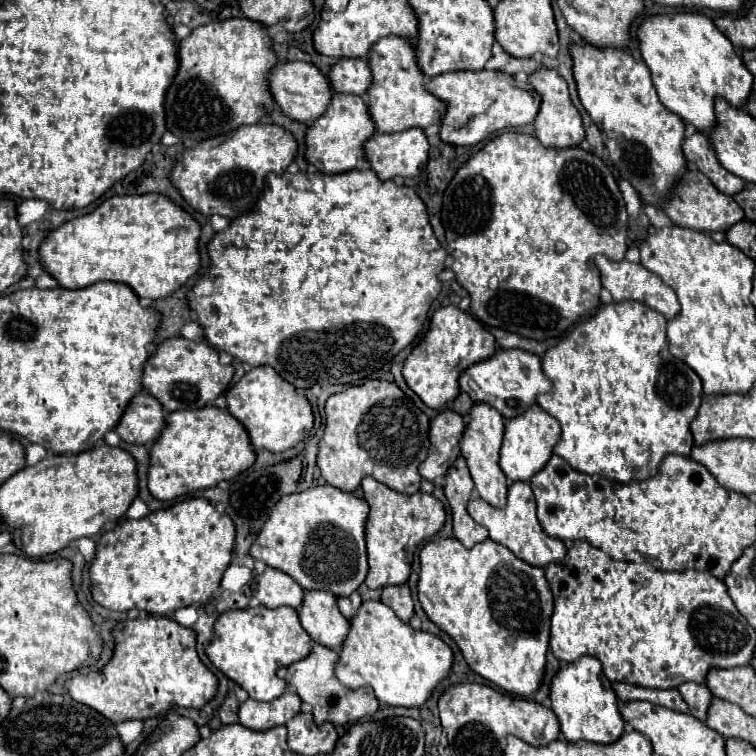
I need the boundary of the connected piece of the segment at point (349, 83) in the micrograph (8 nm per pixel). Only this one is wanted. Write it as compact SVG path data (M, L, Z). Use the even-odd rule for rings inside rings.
M343 58L331 68L329 80L335 92L363 96L371 88L371 68L365 58Z

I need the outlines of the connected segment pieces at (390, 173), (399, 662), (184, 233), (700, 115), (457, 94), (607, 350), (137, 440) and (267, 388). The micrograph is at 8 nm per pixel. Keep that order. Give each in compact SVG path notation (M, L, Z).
M421 128L375 134L365 142L365 154L381 180L393 180L395 176L413 178L427 166L429 140Z
M367 600L361 604L355 618L351 618L351 634L339 654L335 674L339 682L351 690L371 686L375 698L387 706L419 708L433 690L449 676L453 668L453 650L435 634L413 630L399 622L389 606Z
M163 194L113 196L81 218L69 220L53 230L39 248L41 264L63 288L87 288L101 280L115 280L131 286L139 298L167 298L179 290L201 268L199 256L201 224Z
M683 12L647 18L639 28L639 48L651 70L661 104L699 132L711 132L717 126L717 98L727 100L731 106L745 106L751 96L753 74L731 40L703 14Z
M499 70L447 72L427 78L425 86L431 94L447 102L447 114L441 122L441 140L455 146L473 146L497 130L531 124L541 106L541 100L531 90L519 88L511 74Z
M613 302L607 306L601 306L599 312L595 316L591 316L585 322L575 324L575 328L569 332L569 336L565 340L561 340L557 346L553 346L551 350L547 350L547 354L543 356L543 370L545 376L553 382L553 394L543 394L537 398L537 404L549 412L553 418L559 420L561 424L561 440L559 446L555 446L555 454L561 456L563 460L569 462L569 466L577 472L585 472L585 474L599 474L607 480L615 480L619 484L631 484L635 482L643 482L653 478L659 472L659 466L663 462L665 456L669 454L681 454L681 456L689 456L691 448L693 448L693 434L691 434L691 422L695 420L701 400L703 400L703 384L699 380L699 376L681 360L677 360L675 356L671 356L669 352L669 344L667 344L667 318L655 310L651 310L645 304L639 302Z
M141 392L131 400L131 406L123 414L123 424L119 424L115 432L125 442L151 446L161 436L165 424L165 412L159 400Z
M255 366L227 392L229 412L245 426L255 448L285 452L303 442L313 426L315 414L311 402L297 394L297 388L285 382L271 366Z

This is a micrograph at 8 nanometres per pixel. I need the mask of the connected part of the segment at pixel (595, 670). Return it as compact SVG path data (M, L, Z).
M587 656L579 662L563 666L551 684L551 708L559 718L561 732L569 742L595 742L613 744L625 732L625 720L619 712L619 700L611 688L611 682L603 674L603 666L597 658Z

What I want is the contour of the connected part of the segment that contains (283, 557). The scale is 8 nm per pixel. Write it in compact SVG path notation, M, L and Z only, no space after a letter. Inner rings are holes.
M325 484L289 494L271 510L271 518L251 546L251 556L289 574L305 590L327 590L335 596L349 596L363 584L369 572L365 546L367 520L369 506L353 492L335 490Z

